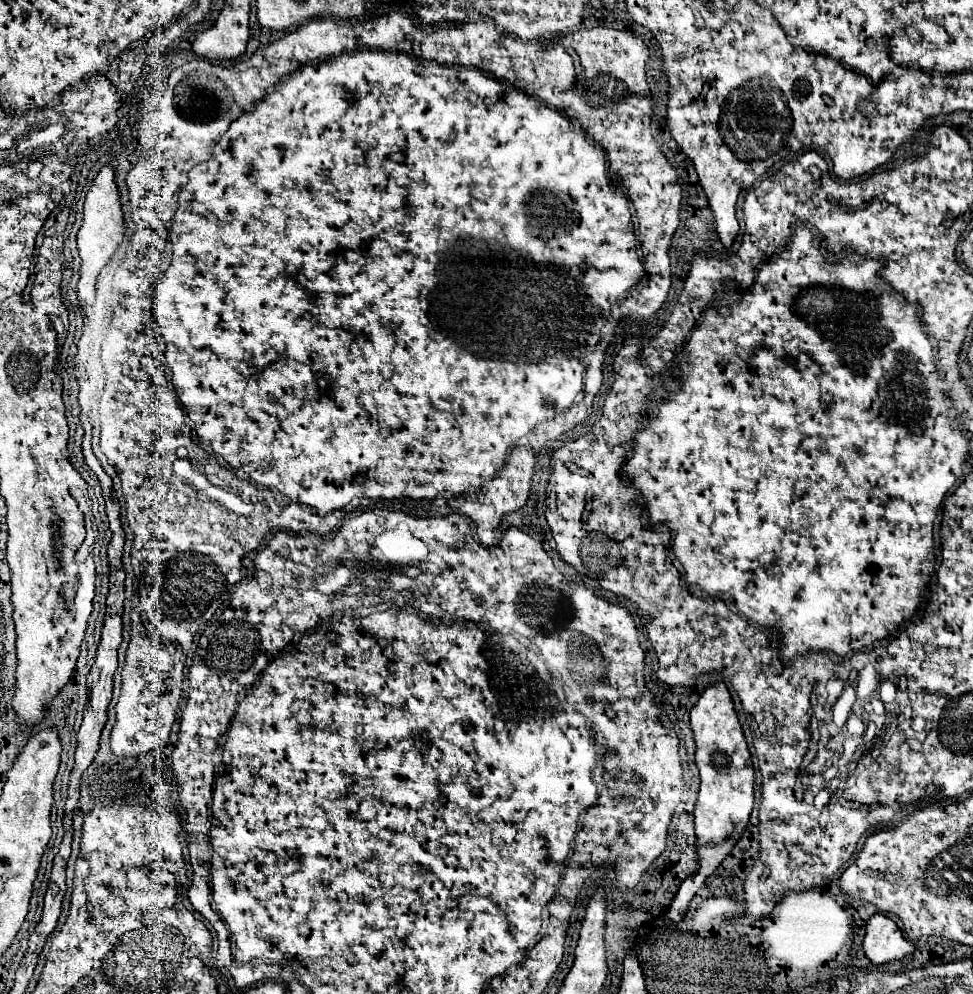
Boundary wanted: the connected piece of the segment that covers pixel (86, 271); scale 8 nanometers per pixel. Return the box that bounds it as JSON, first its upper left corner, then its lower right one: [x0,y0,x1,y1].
[77,167,125,305]

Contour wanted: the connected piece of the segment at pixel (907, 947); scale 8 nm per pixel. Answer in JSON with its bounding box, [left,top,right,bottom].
[863,913,915,965]

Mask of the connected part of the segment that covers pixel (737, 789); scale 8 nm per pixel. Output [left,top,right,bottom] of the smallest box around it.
[663,683,753,923]

